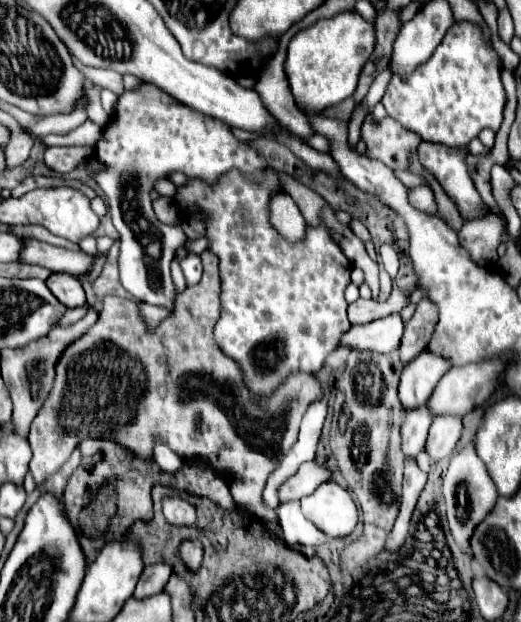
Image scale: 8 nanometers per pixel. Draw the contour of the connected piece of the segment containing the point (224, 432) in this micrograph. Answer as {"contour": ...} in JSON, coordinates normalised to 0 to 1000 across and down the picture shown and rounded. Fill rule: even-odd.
{"contour":[[[388,405],[388,424],[392,424],[392,441],[388,441],[388,450],[376,457],[376,460],[361,460],[345,476],[342,476],[342,489],[338,489],[338,498],[334,498],[334,508],[311,514],[292,534],[284,531],[284,524],[273,518],[273,505],[269,505],[269,492],[261,482],[242,482],[242,479],[226,479],[226,476],[203,476],[200,479],[200,495],[188,508],[188,518],[180,521],[177,531],[169,531],[154,547],[146,547],[138,556],[127,559],[127,566],[119,569],[111,588],[107,588],[107,611],[104,611],[104,624],[88,643],[88,650],[81,653],[81,659],[73,662],[73,669],[65,672],[61,678],[61,688],[58,688],[58,698],[54,698],[54,707],[58,707],[58,717],[61,717],[61,743],[58,743],[58,759],[65,762],[65,772],[69,778],[81,778],[92,765],[100,765],[104,759],[111,759],[119,752],[119,746],[134,736],[138,723],[154,714],[154,704],[207,704],[207,707],[219,707],[242,720],[250,720],[257,730],[265,730],[269,736],[292,736],[292,717],[296,717],[296,701],[311,701],[319,707],[319,714],[345,733],[345,736],[365,736],[365,733],[388,733],[395,743],[403,743],[403,749],[411,756],[418,756],[418,762],[426,765],[445,765],[438,772],[438,781],[441,781],[441,791],[445,791],[445,801],[457,814],[476,814],[488,820],[488,826],[511,842],[511,846],[522,846],[522,859],[537,859],[537,852],[526,852],[534,849],[534,826],[526,820],[518,820],[507,807],[503,807],[503,788],[507,788],[507,778],[518,765],[518,759],[534,749],[534,743],[549,733],[549,727],[560,720],[560,714],[568,711],[568,701],[572,701],[572,685],[576,685],[576,675],[587,662],[587,653],[595,646],[607,646],[607,643],[618,643],[622,637],[622,627],[610,614],[607,605],[599,601],[587,601],[587,598],[564,598],[549,608],[549,614],[541,614],[541,621],[534,621],[514,640],[495,640],[488,637],[476,621],[468,617],[468,608],[464,608],[464,598],[461,598],[461,588],[457,582],[449,582],[441,572],[426,569],[426,563],[418,563],[418,553],[411,550],[411,524],[422,511],[422,457],[418,457],[418,418],[407,405]]]}

